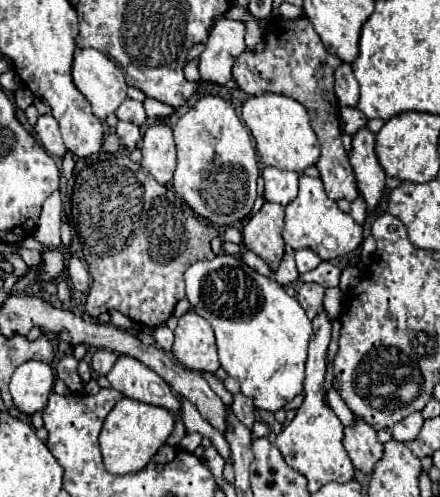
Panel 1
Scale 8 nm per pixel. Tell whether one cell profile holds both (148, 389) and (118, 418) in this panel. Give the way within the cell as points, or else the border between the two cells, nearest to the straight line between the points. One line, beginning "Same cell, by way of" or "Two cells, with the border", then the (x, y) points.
Two cells, with the border (124, 396), (141, 401), (141, 403), (163, 407), (163, 409), (167, 409), (167, 411), (175, 415)

